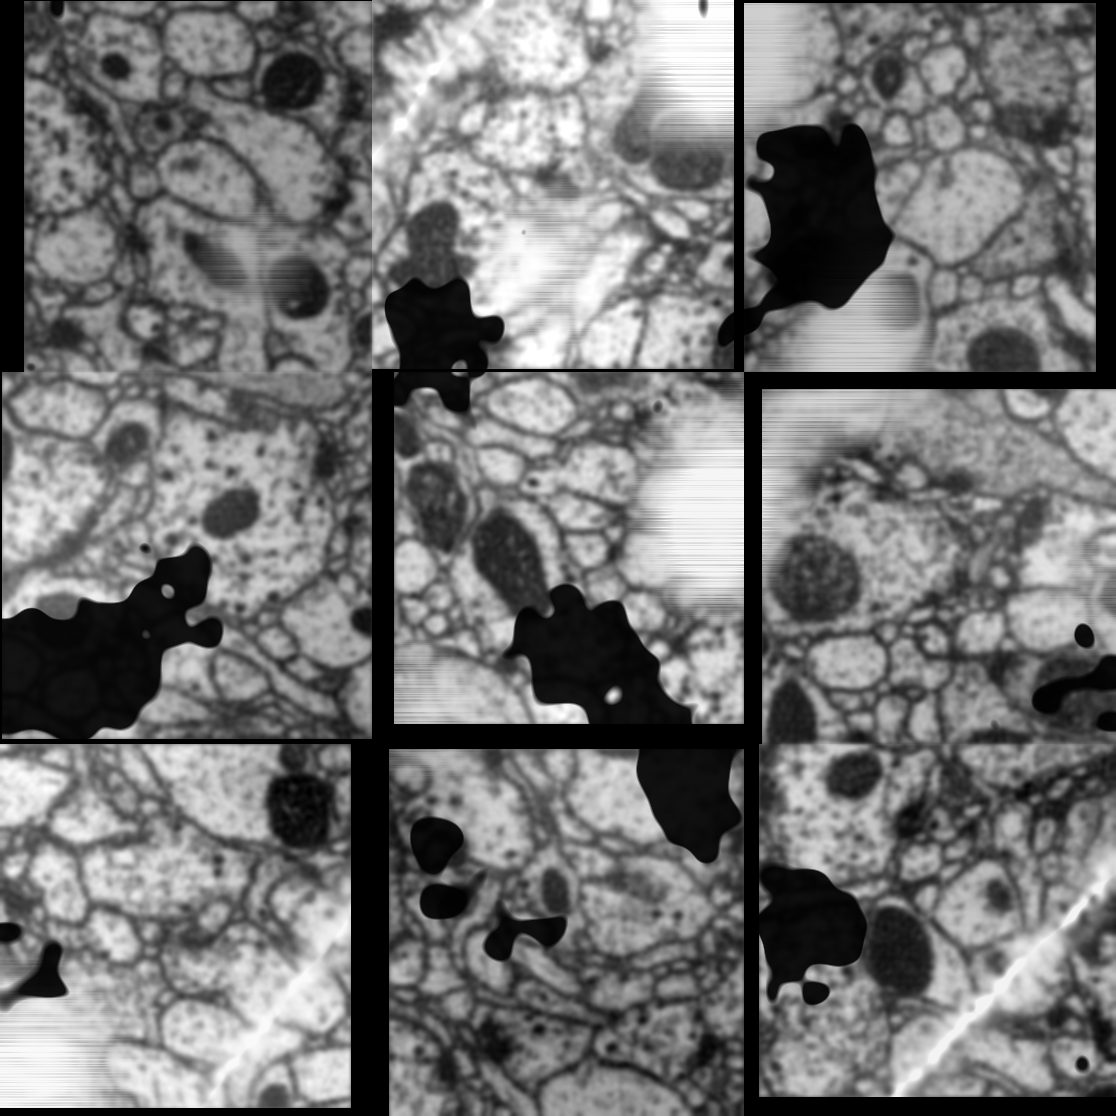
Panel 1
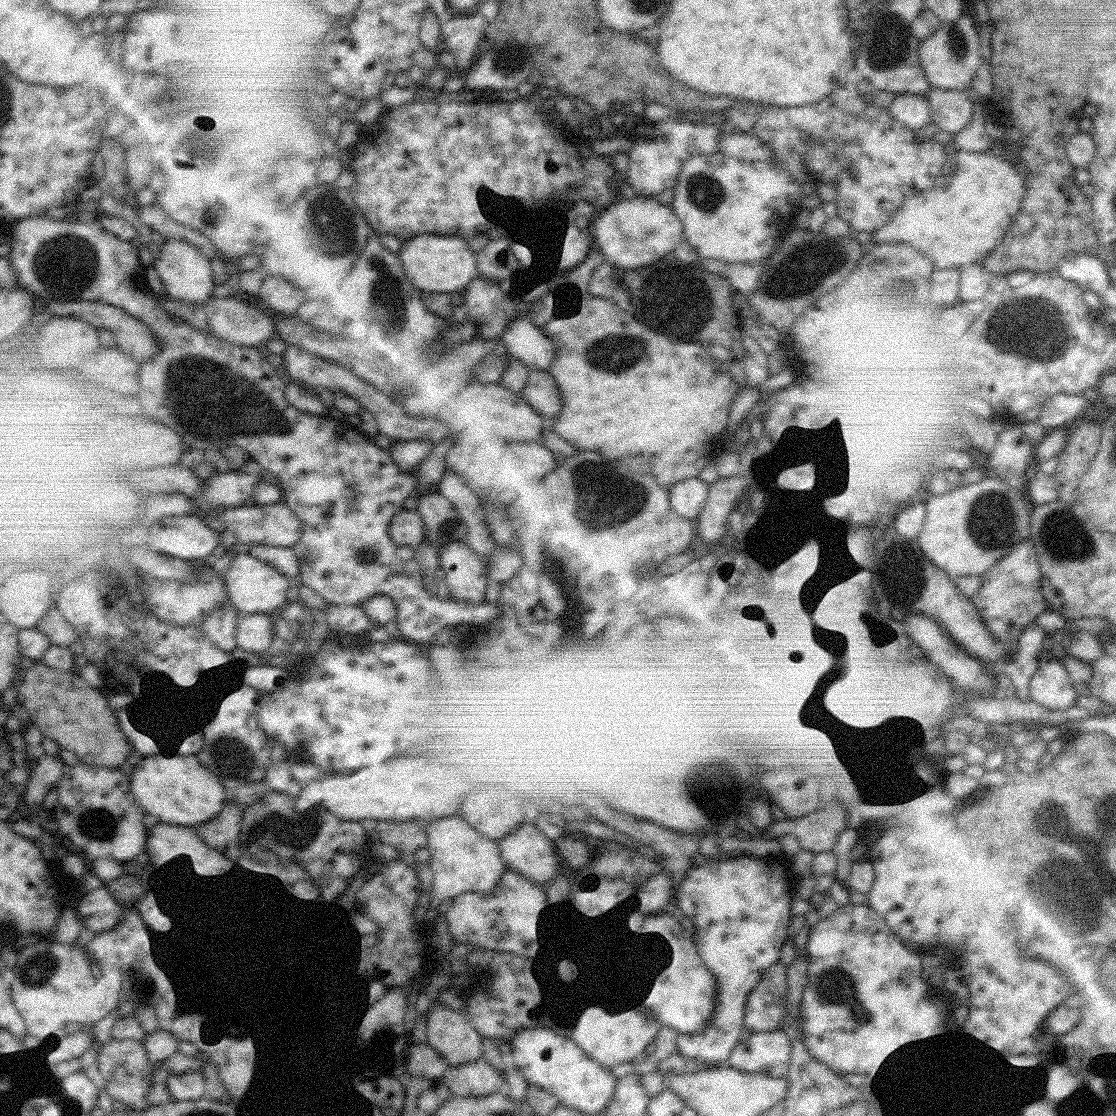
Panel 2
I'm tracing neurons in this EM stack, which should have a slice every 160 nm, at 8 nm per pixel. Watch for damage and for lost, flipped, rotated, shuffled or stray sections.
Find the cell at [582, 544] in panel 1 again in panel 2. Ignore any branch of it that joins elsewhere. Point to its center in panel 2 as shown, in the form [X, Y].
[148, 562]

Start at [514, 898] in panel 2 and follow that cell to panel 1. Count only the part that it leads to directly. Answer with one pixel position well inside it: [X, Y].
[111, 936]

